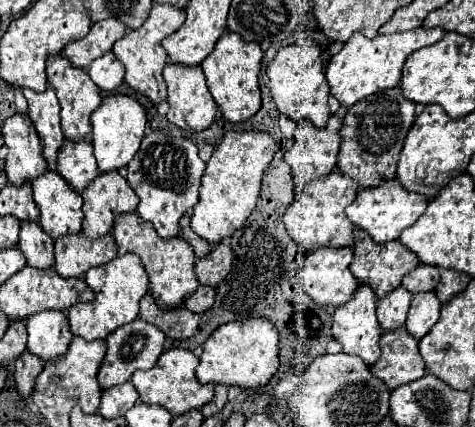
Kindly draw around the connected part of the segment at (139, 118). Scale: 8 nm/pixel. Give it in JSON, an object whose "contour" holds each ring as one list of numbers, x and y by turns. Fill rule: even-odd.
{"contour":[[110,95,90,117,92,125,92,147,100,173,118,171,130,163,140,149,140,141,146,129,146,109,128,95]]}

